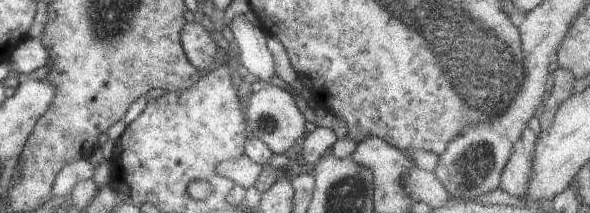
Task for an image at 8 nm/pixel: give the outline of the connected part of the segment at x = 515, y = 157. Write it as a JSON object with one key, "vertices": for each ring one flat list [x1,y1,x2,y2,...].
{"vertices":[[526,126,516,145,512,146,510,157,501,171,499,185,499,188,508,195,525,196,537,139,534,131]]}

